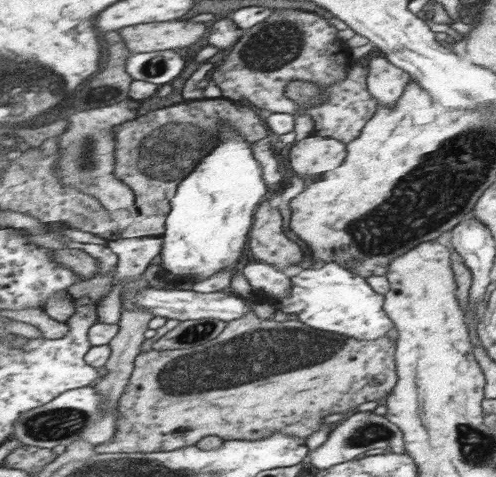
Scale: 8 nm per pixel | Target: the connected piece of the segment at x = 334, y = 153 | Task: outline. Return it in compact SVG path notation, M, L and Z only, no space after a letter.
M314 134L296 142L290 153L291 166L302 177L325 175L344 165L349 156L346 142Z

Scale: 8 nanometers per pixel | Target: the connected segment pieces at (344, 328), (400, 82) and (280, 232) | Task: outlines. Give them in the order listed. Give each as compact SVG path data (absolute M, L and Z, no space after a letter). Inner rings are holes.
M328 262L323 267L314 266L303 270L293 279L293 287L285 299L255 290L257 299L273 305L276 310L281 309L290 317L297 317L302 322L328 332L336 332L357 338L358 340L376 340L387 336L396 324L384 309L385 297L378 294L360 274L356 274L349 267L338 262Z
M382 55L374 56L367 65L368 87L373 97L379 100L379 108L382 105L393 107L411 76Z
M270 201L261 204L250 234L250 246L256 260L288 268L304 260L302 246L286 236L284 216Z

